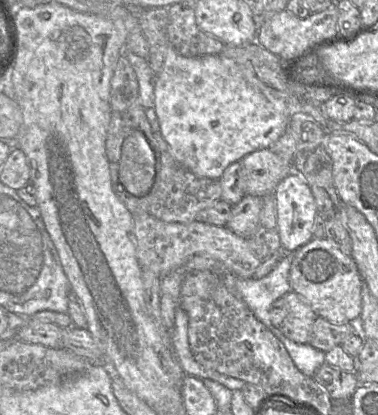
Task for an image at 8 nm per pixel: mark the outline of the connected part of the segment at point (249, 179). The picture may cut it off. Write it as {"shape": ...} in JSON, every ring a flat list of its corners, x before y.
{"shape":[[270,148,251,152,240,163,241,188,245,195,265,197,292,172,292,162,284,161]]}

